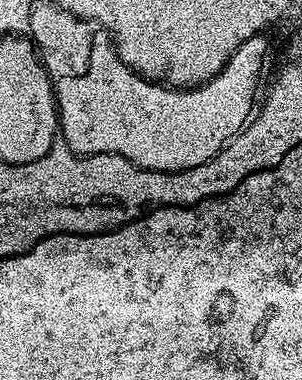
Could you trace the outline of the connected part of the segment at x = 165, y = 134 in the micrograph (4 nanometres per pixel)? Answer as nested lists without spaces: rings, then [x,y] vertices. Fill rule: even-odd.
[[[265,33],[248,36],[248,40],[244,40],[244,44],[240,44],[240,48],[236,48],[236,52],[232,52],[232,56],[215,78],[210,78],[201,86],[191,86],[189,88],[171,88],[165,84],[155,84],[149,77],[146,77],[146,79],[141,78],[138,74],[133,74],[126,67],[127,63],[118,57],[117,50],[106,50],[106,46],[102,46],[102,42],[98,42],[98,46],[94,46],[94,54],[90,54],[90,70],[86,70],[86,74],[82,74],[82,78],[74,78],[74,72],[70,72],[70,78],[58,78],[58,86],[53,90],[60,123],[60,134],[62,138],[63,136],[66,137],[63,138],[65,145],[69,146],[71,151],[79,156],[115,154],[125,162],[130,162],[142,170],[163,170],[166,174],[173,174],[176,170],[191,170],[208,160],[212,160],[228,145],[230,139],[242,133],[255,111],[256,98],[254,102],[254,92],[258,86],[258,76],[262,72],[262,57],[265,56],[266,49],[270,46],[270,42],[266,37]]]

